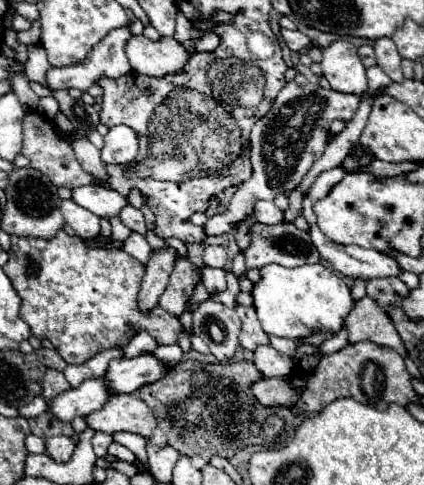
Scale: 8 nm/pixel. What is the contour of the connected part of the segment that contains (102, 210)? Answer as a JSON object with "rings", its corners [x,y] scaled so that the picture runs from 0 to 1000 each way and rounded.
{"rings":[[[233,379],[186,384],[186,388],[172,388],[167,396],[172,396],[167,404],[172,416],[215,433],[229,445],[276,445],[281,433],[300,421],[295,404],[285,404],[271,392],[248,392]]]}

